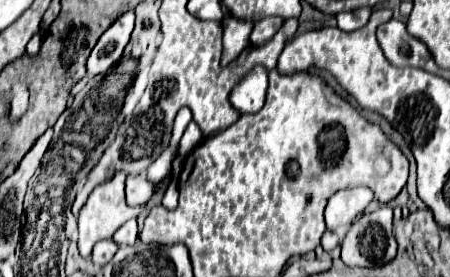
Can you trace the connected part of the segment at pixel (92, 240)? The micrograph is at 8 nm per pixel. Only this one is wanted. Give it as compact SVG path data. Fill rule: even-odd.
M115 173L115 177L111 181L95 187L95 191L89 195L87 203L83 205L83 209L79 213L79 253L81 253L81 257L89 257L97 241L111 239L113 233L121 225L125 225L125 221L139 217L146 209L146 204L136 208L129 207L125 203L123 187L125 187L125 173Z

